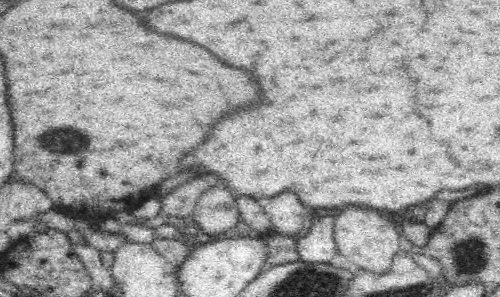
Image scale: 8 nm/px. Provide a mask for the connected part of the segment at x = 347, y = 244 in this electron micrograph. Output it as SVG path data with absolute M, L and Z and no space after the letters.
M370 207L342 208L342 212L334 218L334 240L336 248L359 267L376 274L386 274L392 268L394 256L400 252L401 234L394 227L394 222L386 220L376 209Z

